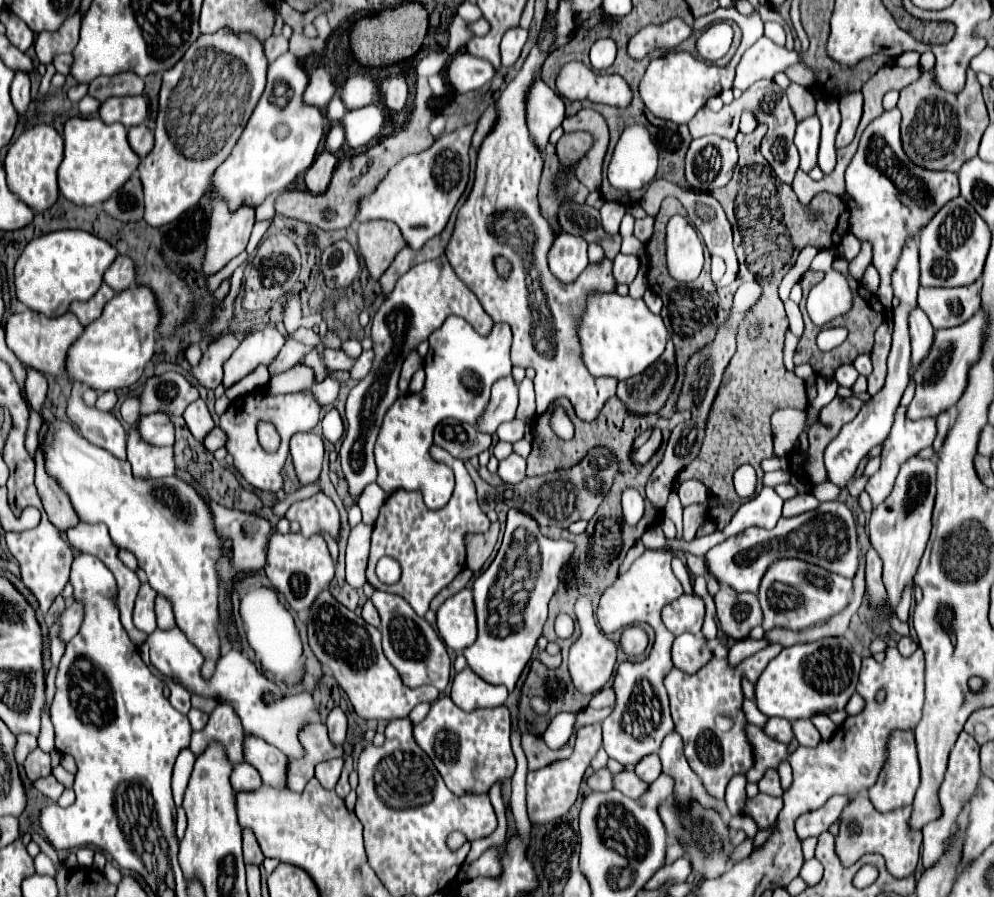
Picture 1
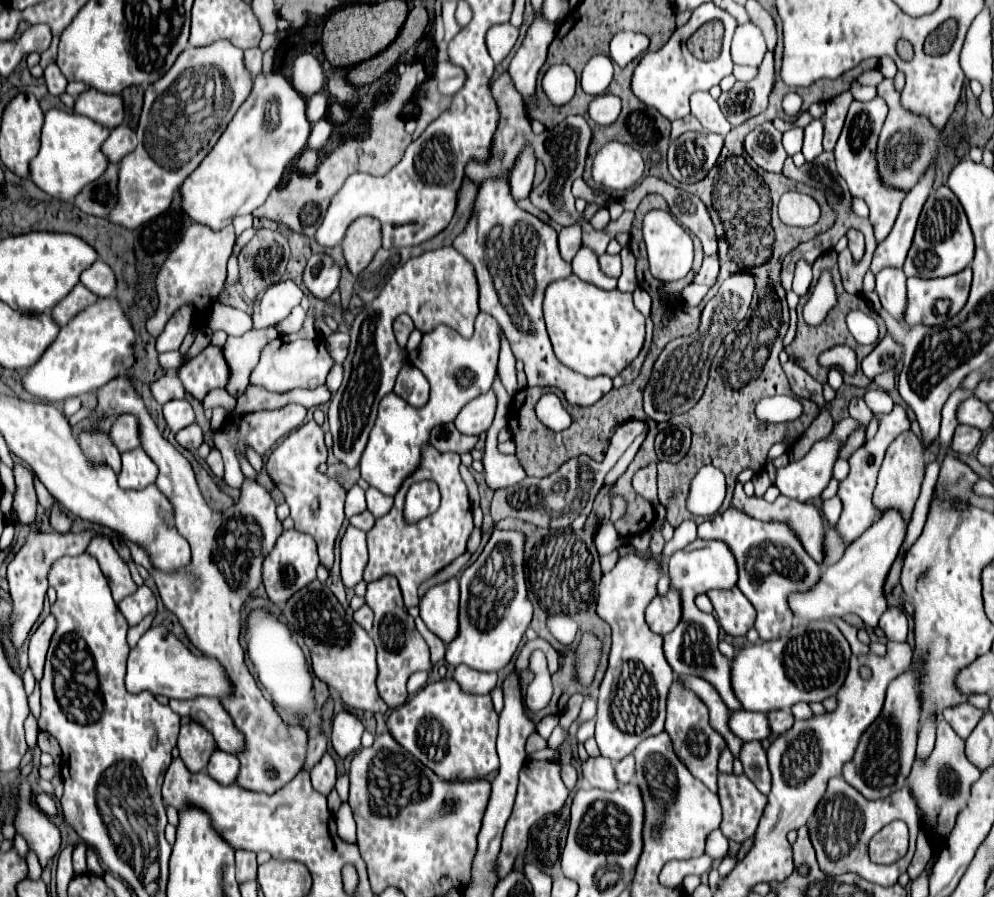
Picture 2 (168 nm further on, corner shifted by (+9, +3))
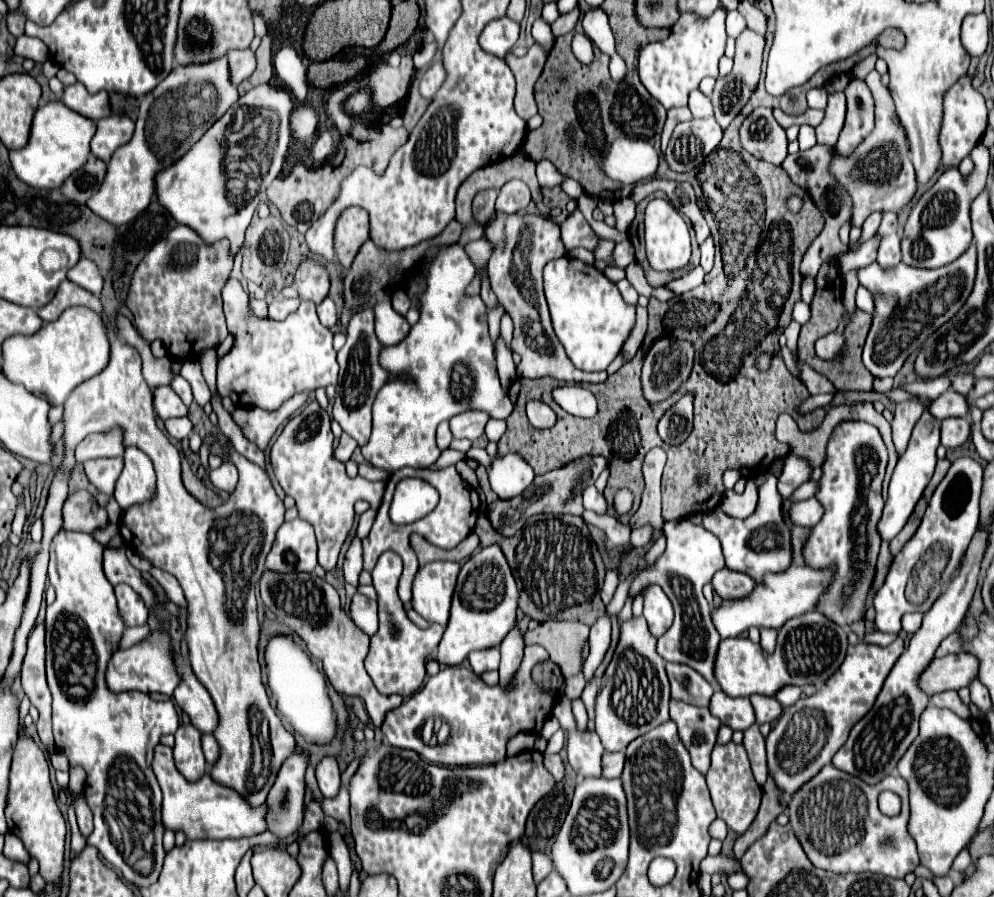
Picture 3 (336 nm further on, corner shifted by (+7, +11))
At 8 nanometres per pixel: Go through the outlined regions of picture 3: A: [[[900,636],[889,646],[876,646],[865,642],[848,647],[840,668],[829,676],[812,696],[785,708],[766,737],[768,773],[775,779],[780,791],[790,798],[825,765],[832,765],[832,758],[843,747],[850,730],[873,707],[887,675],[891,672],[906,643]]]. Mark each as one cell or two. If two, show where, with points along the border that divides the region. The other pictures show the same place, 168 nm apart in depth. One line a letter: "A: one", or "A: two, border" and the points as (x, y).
A: one

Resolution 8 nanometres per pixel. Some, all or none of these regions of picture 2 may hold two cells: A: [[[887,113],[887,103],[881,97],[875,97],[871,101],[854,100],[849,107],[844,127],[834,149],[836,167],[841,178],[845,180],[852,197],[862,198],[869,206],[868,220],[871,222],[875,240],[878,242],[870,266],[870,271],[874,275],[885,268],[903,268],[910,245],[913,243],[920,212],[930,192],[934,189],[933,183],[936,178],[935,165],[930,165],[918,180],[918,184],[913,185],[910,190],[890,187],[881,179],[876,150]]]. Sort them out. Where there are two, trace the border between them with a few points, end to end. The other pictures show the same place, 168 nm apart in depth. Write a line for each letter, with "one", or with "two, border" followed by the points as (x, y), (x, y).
A: two, border (908, 190), (901, 201), (890, 231), (878, 243)

